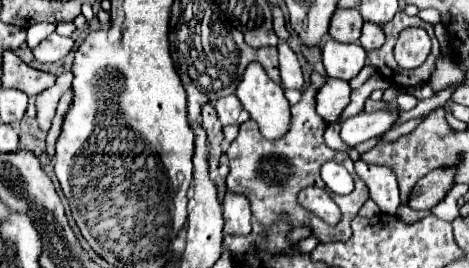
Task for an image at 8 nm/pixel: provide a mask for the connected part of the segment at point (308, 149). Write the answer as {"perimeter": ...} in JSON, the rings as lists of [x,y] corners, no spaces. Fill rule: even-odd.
{"perimeter":[[[313,72],[310,76],[310,84],[306,86],[306,90],[302,92],[302,98],[298,104],[292,106],[292,126],[288,130],[286,136],[282,136],[280,140],[266,140],[260,130],[258,124],[254,120],[248,120],[240,126],[240,134],[238,138],[230,144],[228,148],[228,158],[230,158],[230,174],[226,178],[228,190],[236,192],[236,194],[244,194],[250,204],[252,204],[252,216],[256,220],[260,220],[262,224],[272,224],[280,214],[288,214],[288,218],[296,224],[308,224],[314,232],[314,236],[318,236],[320,242],[328,242],[328,226],[324,220],[320,220],[318,216],[314,216],[312,212],[308,212],[306,208],[302,208],[298,204],[298,192],[306,186],[320,186],[326,188],[322,178],[320,178],[320,166],[328,160],[336,160],[340,164],[346,166],[346,170],[352,174],[356,188],[352,194],[348,196],[334,196],[336,204],[342,212],[340,222],[336,224],[336,240],[348,240],[350,236],[350,222],[354,220],[354,216],[358,214],[358,210],[362,208],[362,204],[368,200],[368,188],[366,184],[358,178],[358,174],[354,172],[354,162],[350,160],[348,152],[334,152],[326,146],[324,142],[324,130],[326,130],[326,122],[318,116],[316,112],[316,94],[318,90],[324,86],[326,76],[320,76],[318,72]]]}

